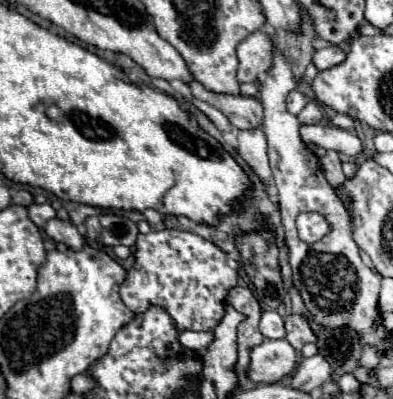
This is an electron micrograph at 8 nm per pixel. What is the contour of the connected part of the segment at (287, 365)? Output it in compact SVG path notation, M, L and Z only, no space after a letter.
M265 339L251 351L251 367L247 373L255 383L277 383L291 375L301 359L301 351L287 339Z

